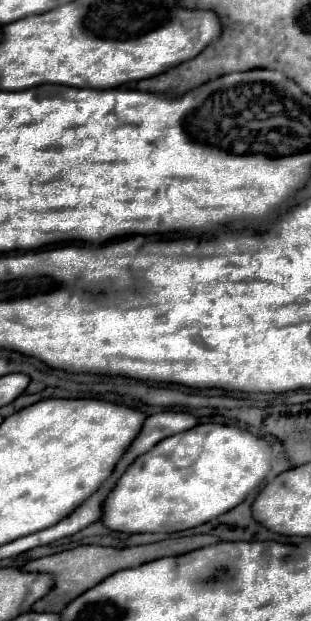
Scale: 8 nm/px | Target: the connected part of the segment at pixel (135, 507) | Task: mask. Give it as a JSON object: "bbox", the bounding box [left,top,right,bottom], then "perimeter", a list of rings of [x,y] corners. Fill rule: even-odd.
{"bbox":[103,424,273,532],"perimeter":[[[199,424],[143,454],[107,496],[103,524],[117,532],[181,532],[205,524],[241,502],[273,466],[273,448],[255,434],[225,424]]]}

